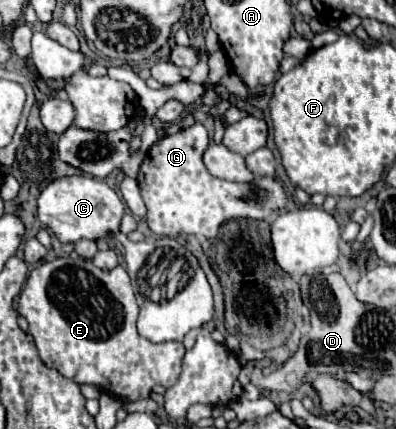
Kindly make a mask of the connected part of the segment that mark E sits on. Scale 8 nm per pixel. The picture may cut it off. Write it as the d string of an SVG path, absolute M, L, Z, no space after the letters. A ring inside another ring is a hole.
M58 257L54 261L44 261L30 271L28 281L18 299L18 313L28 321L28 331L32 333L40 359L50 367L60 371L64 377L76 383L90 383L110 391L118 399L146 399L154 385L170 387L178 381L180 363L184 357L184 345L178 341L170 343L150 343L136 333L138 305L130 285L130 277L122 265L104 271L92 261L82 257Z

